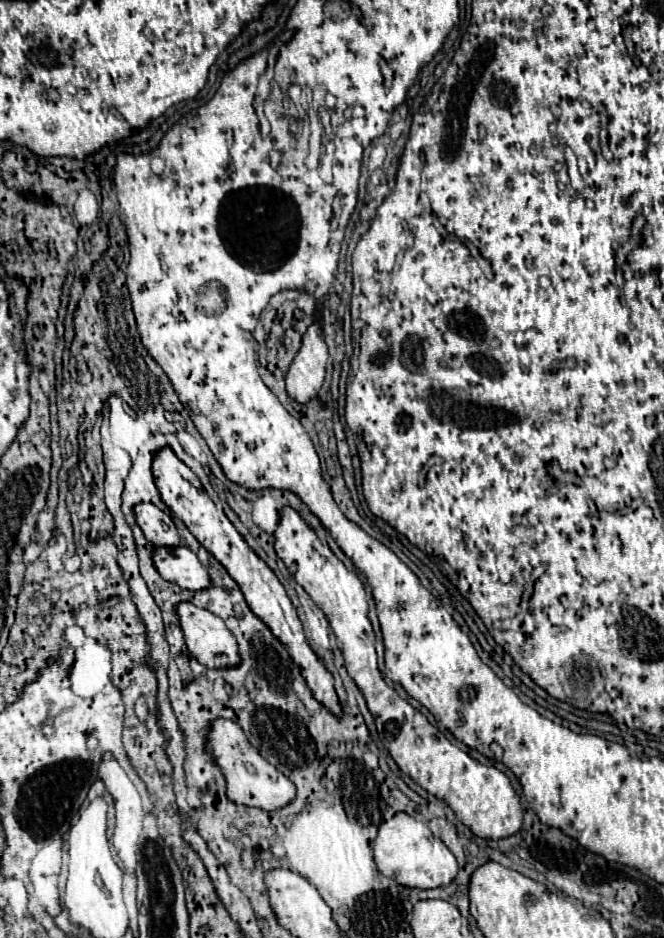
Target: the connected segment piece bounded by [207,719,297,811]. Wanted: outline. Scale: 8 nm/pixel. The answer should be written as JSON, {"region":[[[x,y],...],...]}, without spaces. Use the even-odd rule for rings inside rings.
{"region":[[[215,719],[213,727],[207,737],[207,749],[213,753],[215,761],[219,763],[225,779],[227,779],[227,797],[237,805],[259,807],[265,811],[277,811],[289,805],[295,795],[297,787],[289,777],[277,771],[245,737],[241,727],[229,719]]]}

